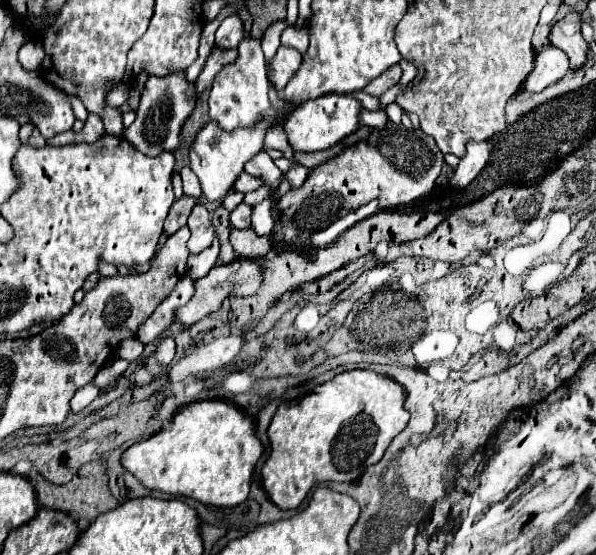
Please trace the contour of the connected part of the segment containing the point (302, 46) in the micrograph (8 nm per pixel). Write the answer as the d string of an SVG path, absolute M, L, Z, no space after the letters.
M288 27L282 33L282 45L294 47L300 53L308 49L308 29L306 27Z

